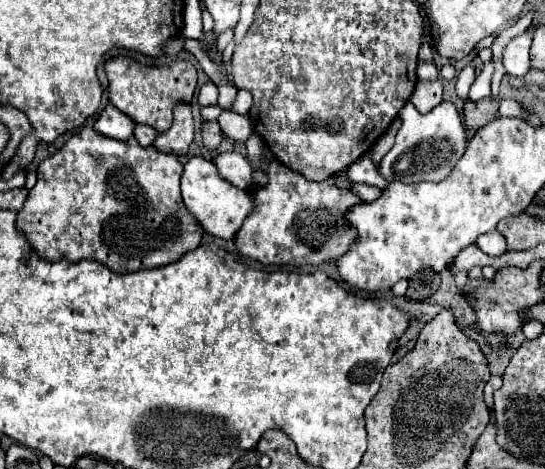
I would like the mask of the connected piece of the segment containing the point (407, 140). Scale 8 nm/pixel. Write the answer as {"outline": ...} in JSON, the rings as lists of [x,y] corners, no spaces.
{"outline":[[[408,101],[398,113],[402,127],[396,135],[394,147],[386,153],[380,163],[380,175],[388,181],[418,183],[418,181],[444,181],[458,159],[466,151],[466,129],[458,115],[458,109],[450,101],[442,101],[430,113],[418,113]]]}

